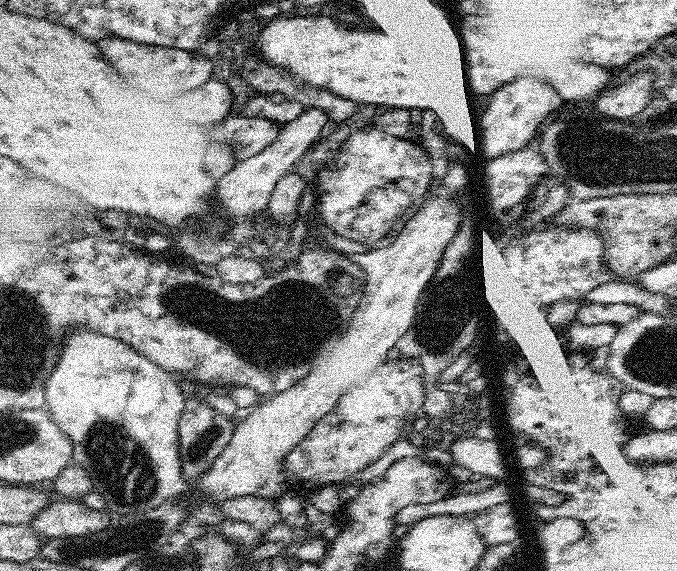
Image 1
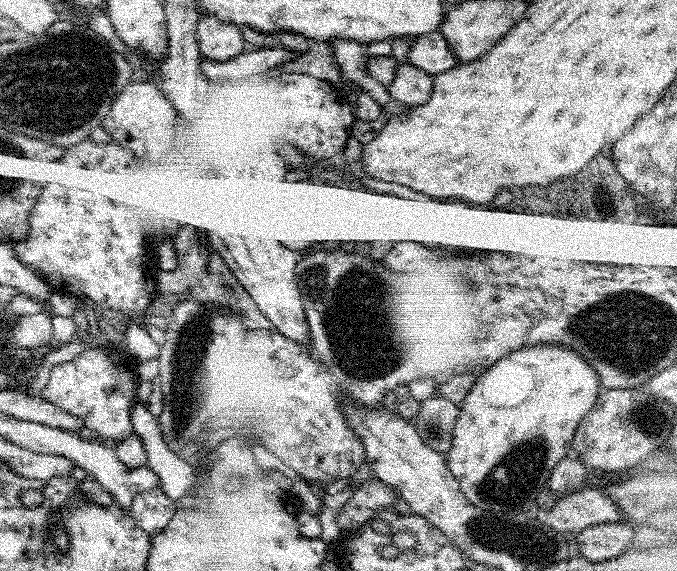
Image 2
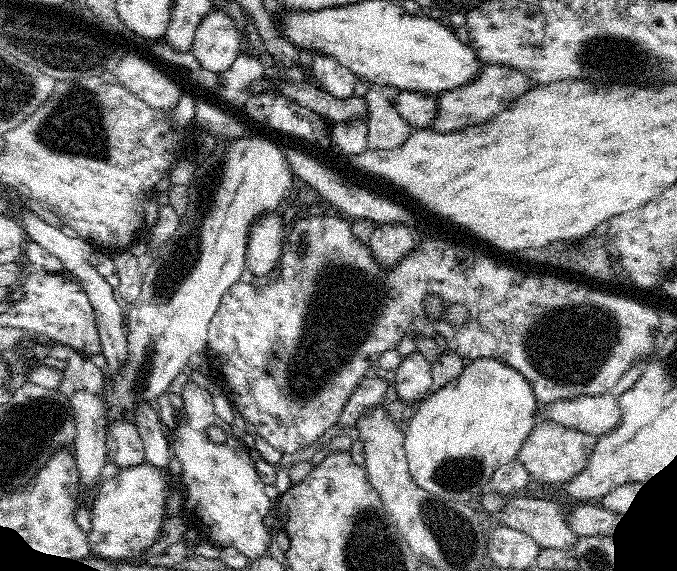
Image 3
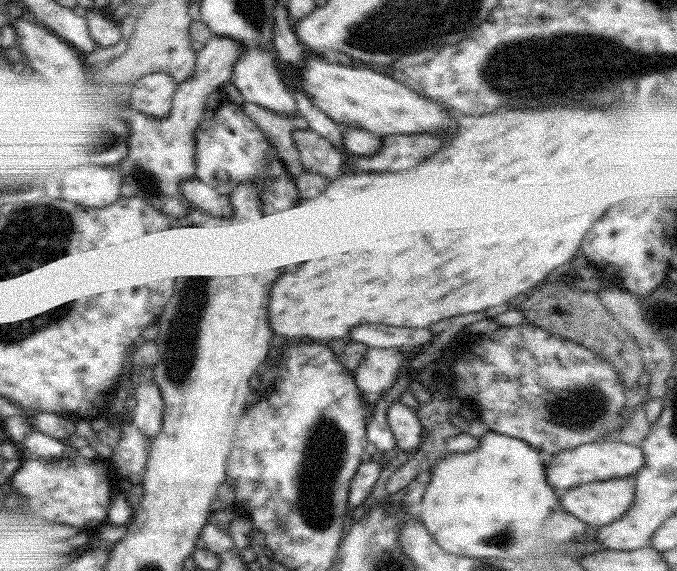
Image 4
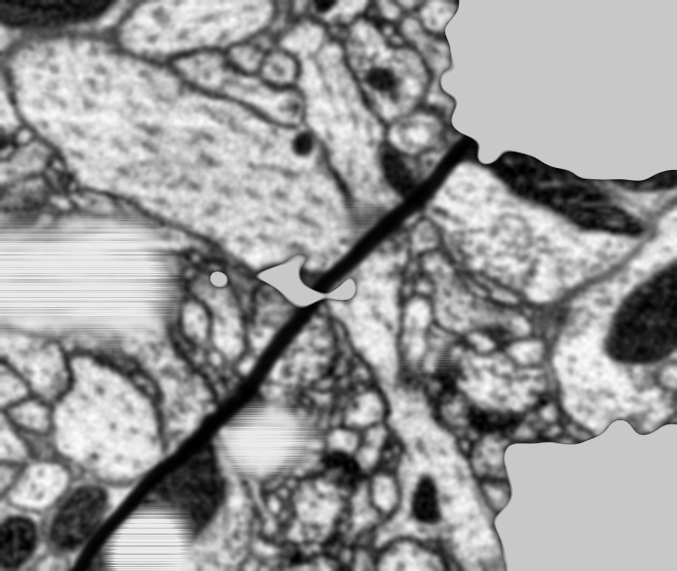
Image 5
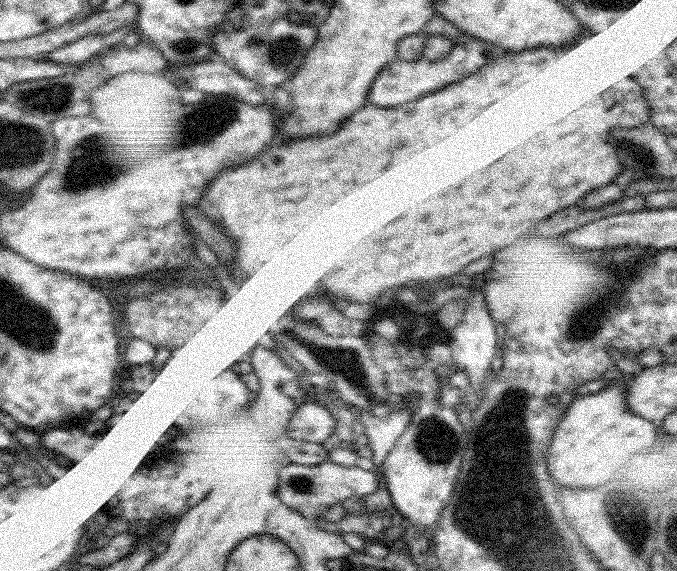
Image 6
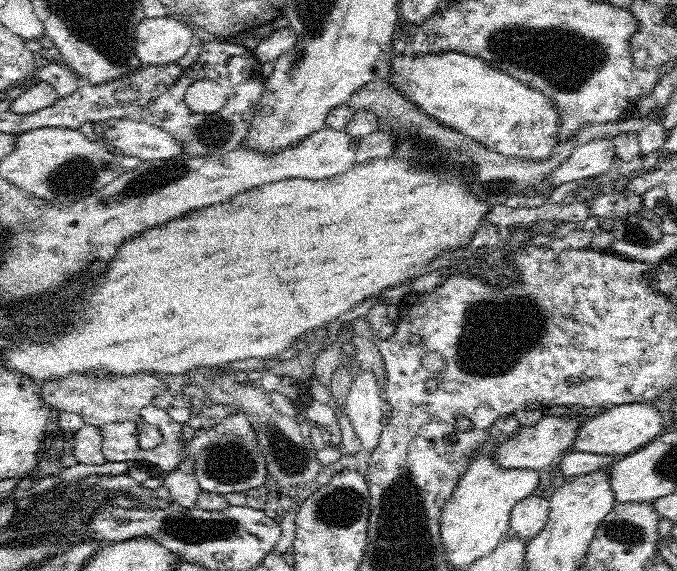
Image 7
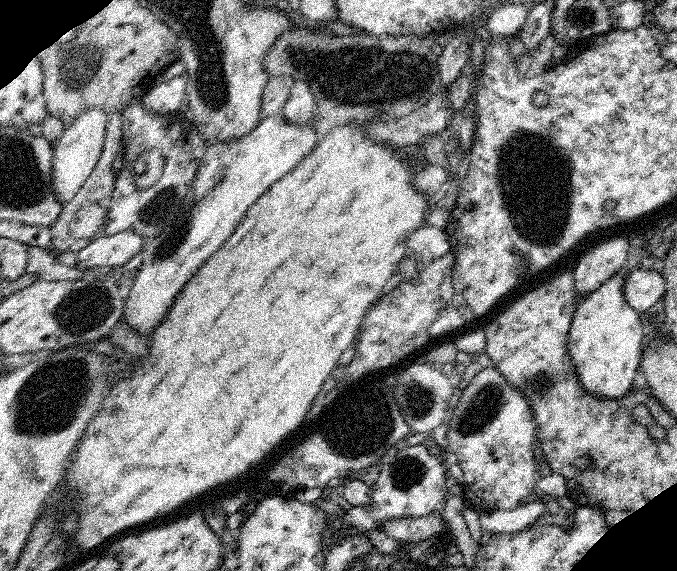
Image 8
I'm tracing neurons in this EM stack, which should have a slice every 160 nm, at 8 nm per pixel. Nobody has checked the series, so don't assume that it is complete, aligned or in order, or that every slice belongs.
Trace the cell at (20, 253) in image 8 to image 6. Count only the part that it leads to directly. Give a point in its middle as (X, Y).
(82, 51)

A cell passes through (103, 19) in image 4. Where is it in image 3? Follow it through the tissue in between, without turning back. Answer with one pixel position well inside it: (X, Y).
(192, 4)

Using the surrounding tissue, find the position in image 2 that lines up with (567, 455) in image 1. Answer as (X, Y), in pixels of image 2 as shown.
(36, 418)

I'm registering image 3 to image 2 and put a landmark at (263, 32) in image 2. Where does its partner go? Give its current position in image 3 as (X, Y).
(257, 60)

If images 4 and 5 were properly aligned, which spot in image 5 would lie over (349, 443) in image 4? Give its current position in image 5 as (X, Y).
(245, 366)

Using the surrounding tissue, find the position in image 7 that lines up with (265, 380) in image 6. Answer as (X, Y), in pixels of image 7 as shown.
(177, 421)

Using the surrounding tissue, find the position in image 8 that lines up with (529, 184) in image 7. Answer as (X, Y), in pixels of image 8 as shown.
(462, 40)

